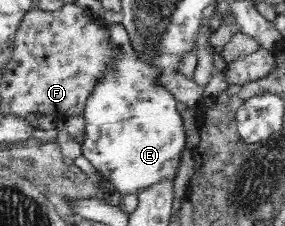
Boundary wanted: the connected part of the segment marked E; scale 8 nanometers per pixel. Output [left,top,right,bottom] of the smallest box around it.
[81,23,187,194]

